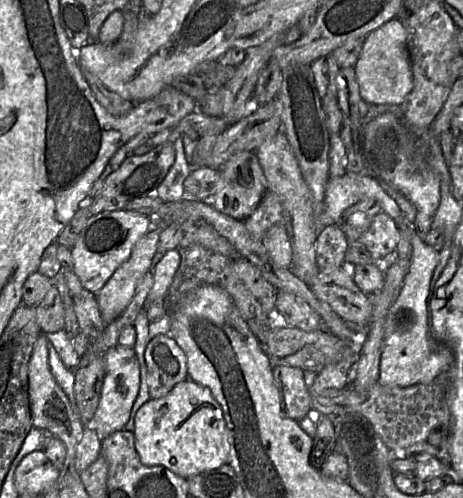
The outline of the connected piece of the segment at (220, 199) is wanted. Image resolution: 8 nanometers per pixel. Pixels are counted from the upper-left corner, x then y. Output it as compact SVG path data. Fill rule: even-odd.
M242 151L224 162L220 168L220 189L212 198L216 210L236 220L244 221L257 208L266 191L266 178L254 151Z

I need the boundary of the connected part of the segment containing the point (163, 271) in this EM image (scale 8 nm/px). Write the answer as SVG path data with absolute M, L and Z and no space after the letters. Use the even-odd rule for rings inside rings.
M169 250L163 254L157 265L153 267L154 283L143 307L145 312L147 312L148 306L152 302L166 297L180 265L180 260L181 257L177 250Z

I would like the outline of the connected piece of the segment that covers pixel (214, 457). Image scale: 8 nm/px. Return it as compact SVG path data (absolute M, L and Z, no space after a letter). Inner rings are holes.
M191 379L177 383L167 395L158 399L150 398L143 404L136 413L133 434L135 448L142 464L162 466L185 479L228 464L230 447L222 408L209 388Z

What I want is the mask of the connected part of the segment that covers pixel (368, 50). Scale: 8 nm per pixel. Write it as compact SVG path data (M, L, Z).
M399 18L392 19L371 32L364 41L355 65L361 98L369 104L383 104L396 110L414 86L414 76L406 31Z

